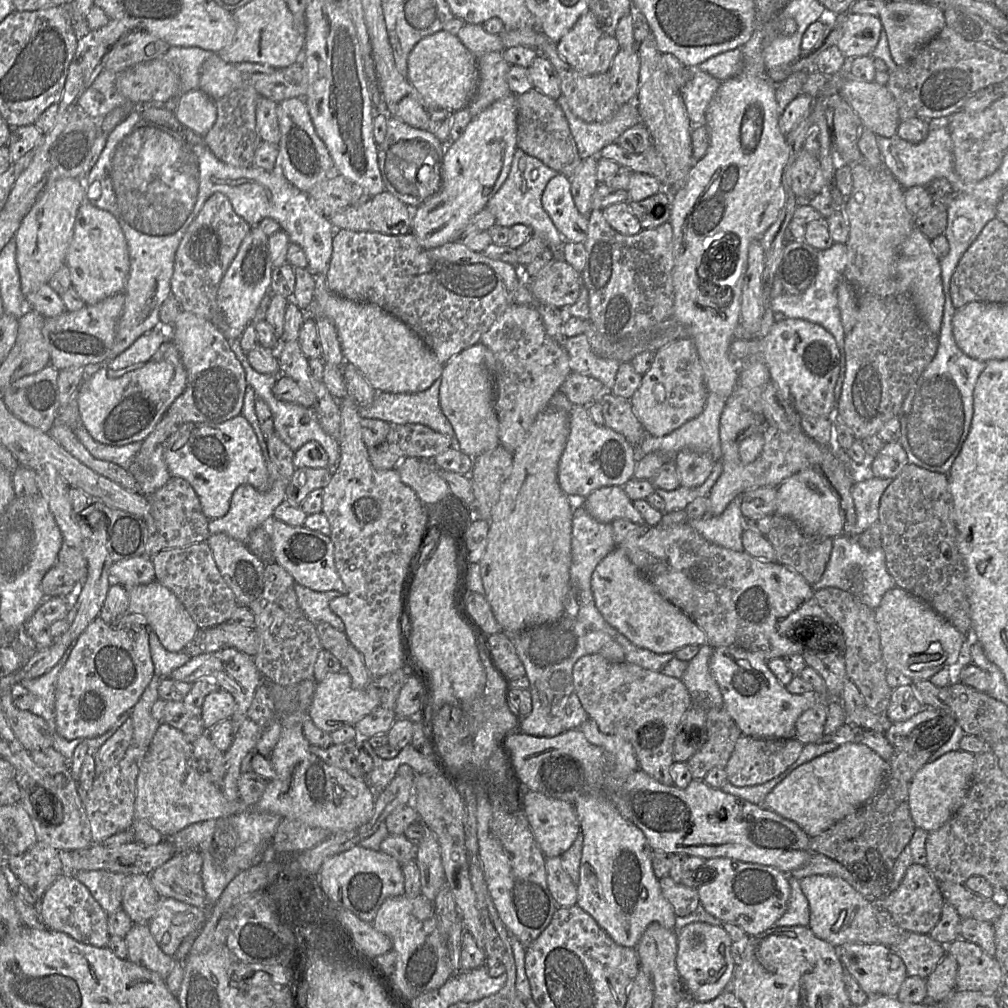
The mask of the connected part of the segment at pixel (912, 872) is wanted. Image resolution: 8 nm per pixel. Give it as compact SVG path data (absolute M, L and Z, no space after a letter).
M913 863L899 886L883 901L883 906L903 932L929 934L940 920L944 903L939 881L926 866Z

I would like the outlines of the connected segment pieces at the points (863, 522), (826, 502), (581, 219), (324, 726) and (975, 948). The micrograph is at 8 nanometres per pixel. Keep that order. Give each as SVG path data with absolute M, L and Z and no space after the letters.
M873 476L863 481L853 481L851 494L856 511L853 537L857 538L860 533L878 520L881 496L892 480Z
M816 468L803 469L777 487L776 513L791 518L808 537L835 538L844 534L839 500L822 473Z
M558 174L549 180L542 194L542 206L565 241L585 241L589 219L575 206L568 177Z
M346 671L329 673L319 683L316 683L308 714L319 729L331 733L344 726L355 726L364 716L380 706L379 691L371 684L365 689L356 688Z
M957 939L947 946L947 953L958 963L956 989L996 993L1003 984L1003 975L998 961L980 946Z

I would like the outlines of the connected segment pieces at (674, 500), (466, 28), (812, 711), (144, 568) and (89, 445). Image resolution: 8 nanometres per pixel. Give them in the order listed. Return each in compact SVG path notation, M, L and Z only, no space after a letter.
M722 459L716 460L714 462L713 469L706 481L698 487L679 487L678 489L673 491L667 491L661 488L656 488L655 491L664 500L665 503L663 513L684 510L686 506L696 498L707 497L712 487L721 475L722 469Z
M465 23L456 36L476 57L487 52L505 50L500 36L488 33L482 24Z
M820 699L817 704L803 712L797 719L795 739L803 746L820 742L823 736L826 715L826 703Z
M145 554L113 563L109 573L114 582L124 587L148 584L155 580L152 557Z
M81 422L74 432L88 452L97 459L116 463L124 468L131 464L140 451L143 442L136 441L124 446L110 446L97 442Z

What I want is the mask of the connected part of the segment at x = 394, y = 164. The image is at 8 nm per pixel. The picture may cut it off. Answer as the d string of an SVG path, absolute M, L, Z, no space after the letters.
M389 118L385 139L377 144L384 189L410 209L415 209L439 189L440 167L446 145L428 131L416 129L397 118Z

